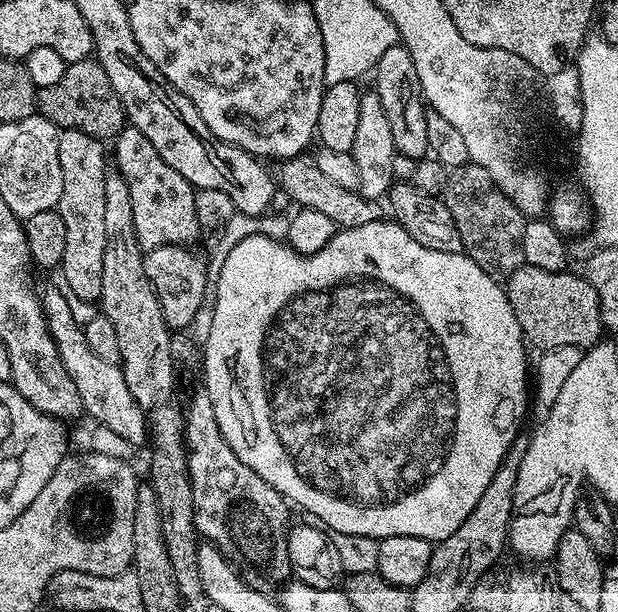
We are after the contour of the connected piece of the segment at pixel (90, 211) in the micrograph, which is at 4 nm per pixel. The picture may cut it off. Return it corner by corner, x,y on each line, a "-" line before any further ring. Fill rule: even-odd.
62,129
59,132
59,167
63,171
63,195
59,195
59,203
57,204
57,213
63,219
63,227
67,227
67,247
63,251
63,259
59,266
59,271
63,275
67,275
67,284
70,285
71,291
75,291
75,295
79,295
79,299
87,299
94,303
100,302
101,292
103,291
103,253
107,251
107,226
104,218
103,208
103,183
105,182
105,174
107,166
105,166
105,157
107,161
107,149
105,149
100,140
91,135
87,135
82,129

